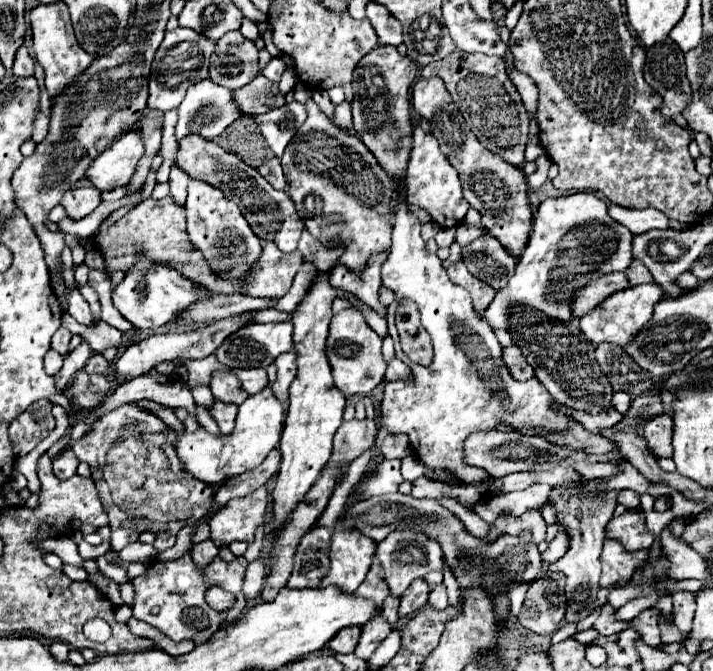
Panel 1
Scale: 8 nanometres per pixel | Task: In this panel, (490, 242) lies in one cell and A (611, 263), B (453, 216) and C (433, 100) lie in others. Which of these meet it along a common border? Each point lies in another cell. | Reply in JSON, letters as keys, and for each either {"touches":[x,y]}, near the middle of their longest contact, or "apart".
{"A":{"touches":[510,276]},"B":"apart","C":{"touches":[501,243]}}

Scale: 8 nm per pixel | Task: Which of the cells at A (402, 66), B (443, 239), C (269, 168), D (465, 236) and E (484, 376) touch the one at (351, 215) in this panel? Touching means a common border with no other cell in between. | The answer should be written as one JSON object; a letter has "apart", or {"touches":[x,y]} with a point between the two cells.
{"A":{"touches":[373,155]},"B":"apart","C":{"touches":[283,173]},"D":"apart","E":{"touches":[391,220]}}

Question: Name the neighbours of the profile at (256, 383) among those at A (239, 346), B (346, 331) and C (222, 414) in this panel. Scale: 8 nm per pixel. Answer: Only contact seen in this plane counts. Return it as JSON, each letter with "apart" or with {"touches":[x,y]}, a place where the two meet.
{"A":{"touches":[250,368]},"B":"apart","C":"apart"}

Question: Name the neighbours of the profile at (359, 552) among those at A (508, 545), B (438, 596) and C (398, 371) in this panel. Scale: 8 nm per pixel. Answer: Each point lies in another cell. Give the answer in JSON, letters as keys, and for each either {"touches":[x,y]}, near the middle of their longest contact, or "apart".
{"A":{"touches":[360,531]},"B":"apart","C":"apart"}

